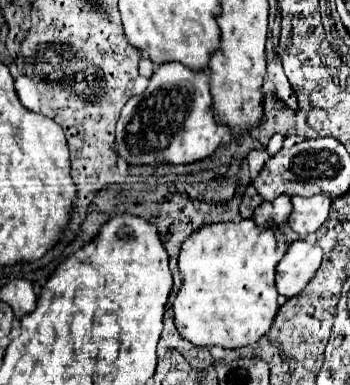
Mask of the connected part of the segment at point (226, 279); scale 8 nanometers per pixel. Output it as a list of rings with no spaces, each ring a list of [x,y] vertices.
[[[252,218],[204,224],[192,232],[180,248],[178,268],[182,286],[174,300],[176,328],[180,336],[194,346],[222,346],[234,350],[254,344],[274,324],[278,294],[286,298],[296,296],[296,292],[312,280],[320,262],[322,250],[316,244],[296,240],[288,246],[276,224],[258,226]]]

